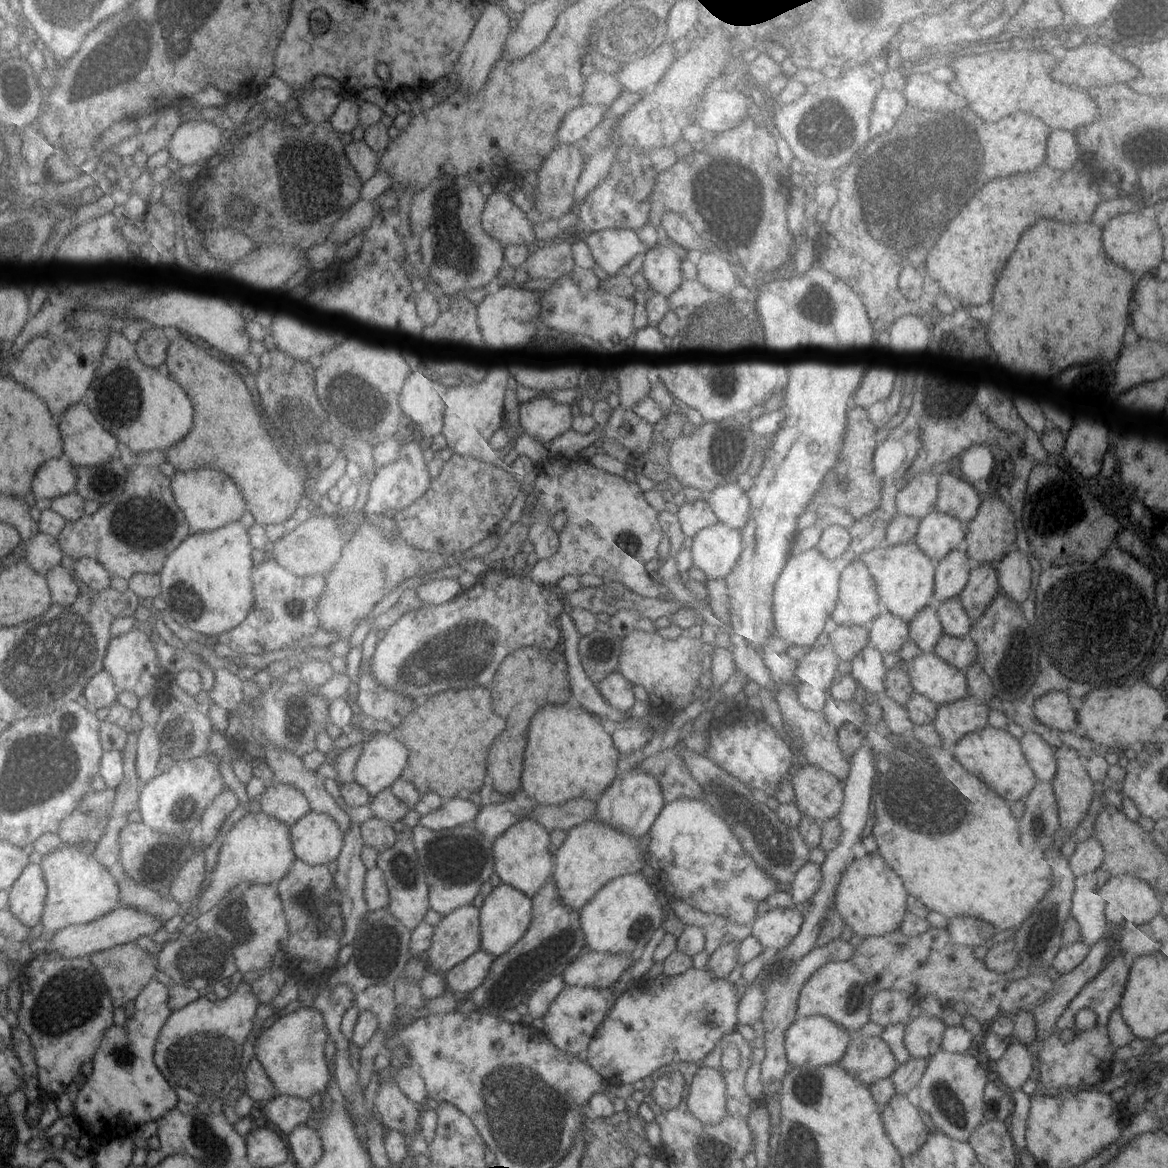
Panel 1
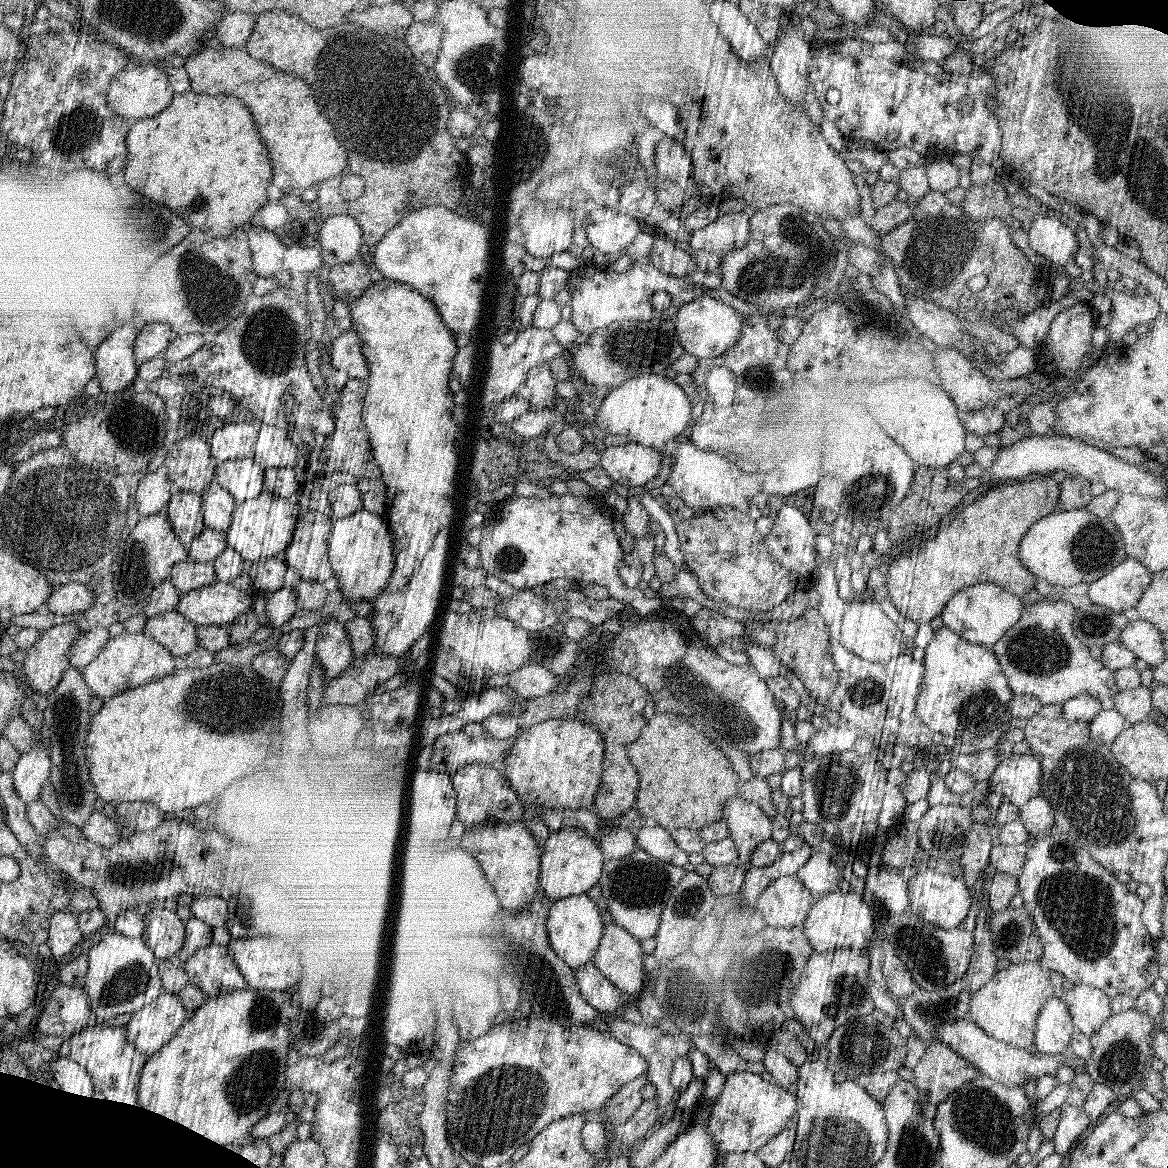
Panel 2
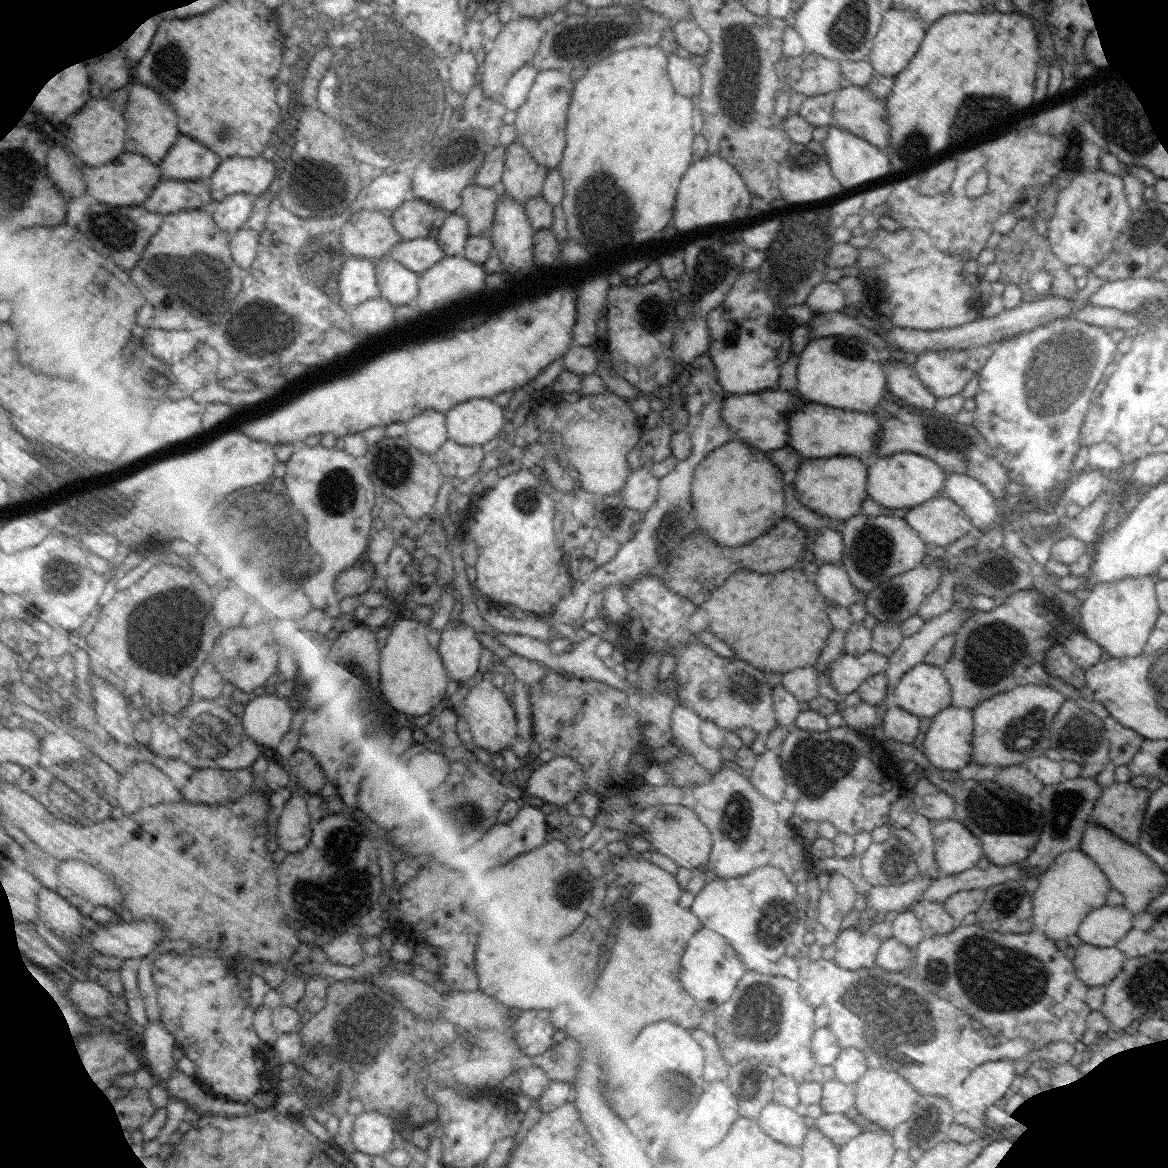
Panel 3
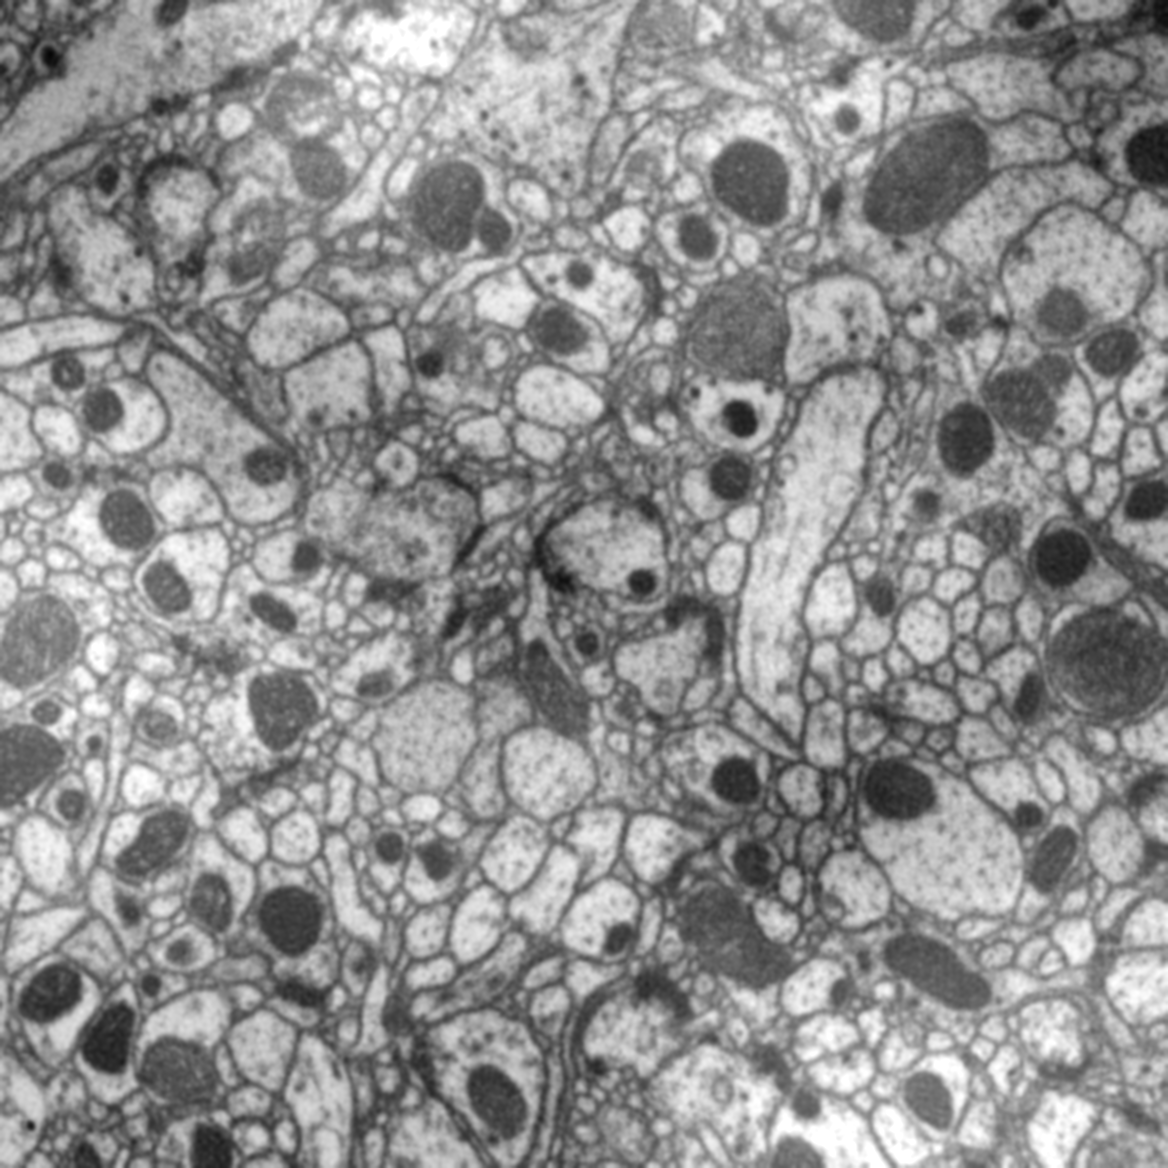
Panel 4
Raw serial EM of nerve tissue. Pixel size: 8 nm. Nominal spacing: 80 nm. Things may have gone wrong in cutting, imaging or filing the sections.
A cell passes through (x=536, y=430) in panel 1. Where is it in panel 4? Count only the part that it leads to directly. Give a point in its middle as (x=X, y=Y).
(x=545, y=446)

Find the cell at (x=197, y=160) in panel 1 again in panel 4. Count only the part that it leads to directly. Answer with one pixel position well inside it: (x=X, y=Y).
(x=234, y=120)

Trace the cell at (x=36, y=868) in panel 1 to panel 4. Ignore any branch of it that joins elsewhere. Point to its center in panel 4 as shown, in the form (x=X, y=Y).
(x=4, y=877)

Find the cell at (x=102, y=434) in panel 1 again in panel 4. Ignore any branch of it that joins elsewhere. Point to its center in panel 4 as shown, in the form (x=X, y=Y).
(x=57, y=428)

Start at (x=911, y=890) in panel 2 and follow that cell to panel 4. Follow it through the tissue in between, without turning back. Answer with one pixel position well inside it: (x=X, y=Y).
(x=141, y=787)

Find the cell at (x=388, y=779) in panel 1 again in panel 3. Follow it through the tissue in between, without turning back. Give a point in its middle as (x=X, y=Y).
(x=846, y=673)

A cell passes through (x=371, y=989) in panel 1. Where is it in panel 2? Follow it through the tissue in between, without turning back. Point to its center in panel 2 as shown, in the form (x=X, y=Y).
(x=659, y=1047)

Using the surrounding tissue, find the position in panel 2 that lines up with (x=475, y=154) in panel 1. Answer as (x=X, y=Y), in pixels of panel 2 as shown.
(x=774, y=186)

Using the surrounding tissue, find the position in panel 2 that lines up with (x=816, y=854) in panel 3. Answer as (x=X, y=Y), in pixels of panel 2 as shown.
(x=922, y=761)

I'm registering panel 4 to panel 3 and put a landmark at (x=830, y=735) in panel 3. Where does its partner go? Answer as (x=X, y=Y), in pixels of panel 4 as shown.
(x=302, y=734)

